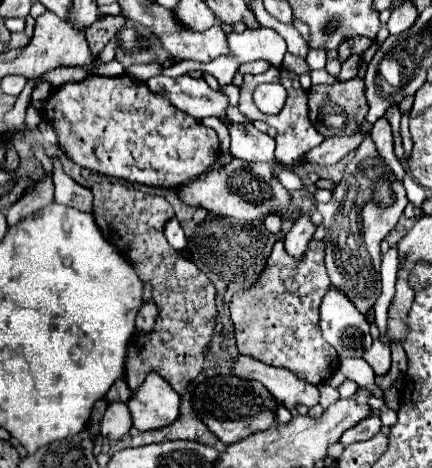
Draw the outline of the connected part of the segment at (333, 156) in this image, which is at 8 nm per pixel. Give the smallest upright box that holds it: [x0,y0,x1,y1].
[306,126,366,164]

